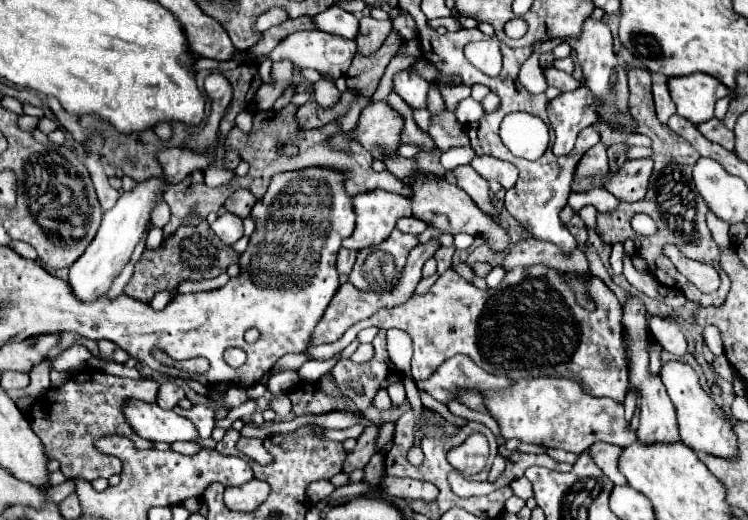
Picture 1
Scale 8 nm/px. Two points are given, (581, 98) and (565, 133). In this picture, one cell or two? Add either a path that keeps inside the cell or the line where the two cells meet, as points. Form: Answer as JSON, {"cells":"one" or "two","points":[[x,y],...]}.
{"cells":"one","points":[[564,132]]}

